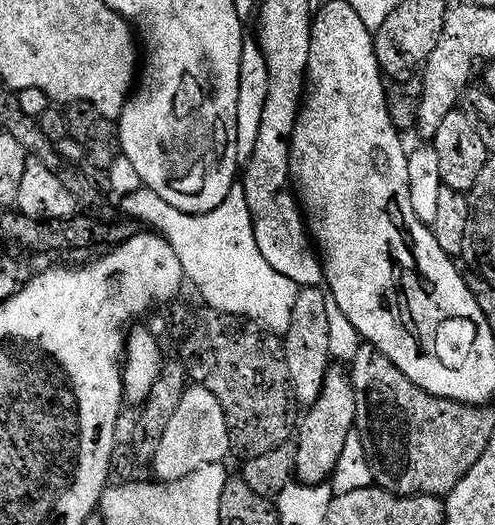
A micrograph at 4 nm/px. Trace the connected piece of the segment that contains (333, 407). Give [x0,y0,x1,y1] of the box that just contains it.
[294,369,357,486]

